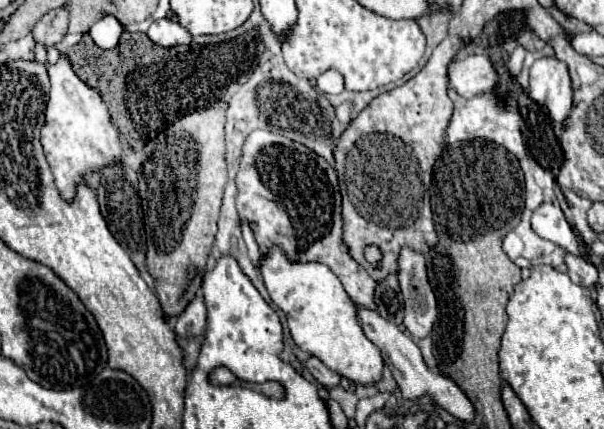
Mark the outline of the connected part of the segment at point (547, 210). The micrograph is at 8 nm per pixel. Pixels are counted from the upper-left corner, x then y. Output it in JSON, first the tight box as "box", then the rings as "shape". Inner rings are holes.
{"box":[532,203,586,257],"shape":[[[542,203],[534,211],[534,215],[532,215],[532,229],[540,237],[544,237],[548,241],[554,241],[562,249],[586,257],[586,253],[580,249],[580,245],[576,241],[576,235],[572,231],[570,223],[566,221],[564,211],[556,203]]]}

